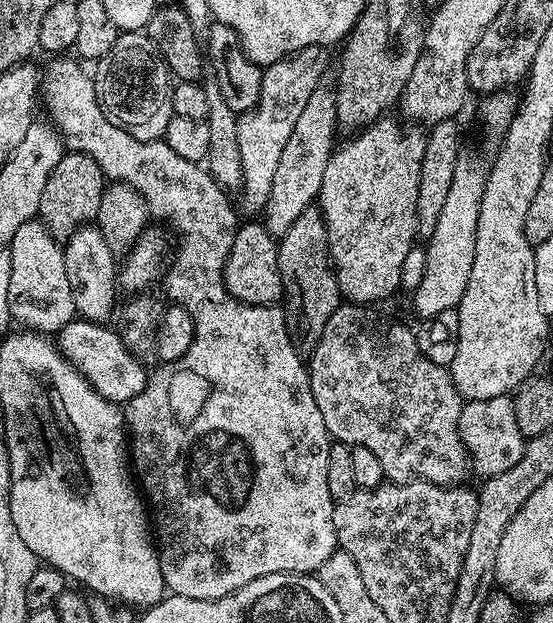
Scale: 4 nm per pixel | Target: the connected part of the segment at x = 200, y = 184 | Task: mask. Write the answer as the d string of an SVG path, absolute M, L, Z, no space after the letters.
M56 58L52 65L42 72L42 104L48 107L47 119L51 121L65 149L73 152L85 152L98 162L102 174L112 182L129 184L142 198L148 207L148 215L153 221L163 222L178 237L178 247L175 249L167 276L162 281L162 288L168 291L169 301L181 304L190 310L190 318L194 318L194 342L190 342L190 350L182 358L169 364L161 363L148 377L142 394L129 400L123 409L126 436L130 441L130 464L134 469L135 479L146 497L154 516L154 536L158 541L160 565L165 589L171 595L195 600L217 600L226 598L226 594L234 594L234 590L242 590L254 578L262 578L266 574L279 572L303 572L305 574L319 573L320 568L336 551L336 531L334 530L334 510L336 504L330 494L330 486L326 486L326 466L330 462L330 450L333 441L326 430L326 422L322 422L322 413L318 410L318 402L314 402L314 394L310 390L308 370L303 355L292 345L288 333L288 319L284 317L284 309L280 306L267 304L244 304L229 294L224 285L224 267L230 254L230 246L234 246L234 234L238 227L236 212L228 201L229 193L221 188L220 183L211 176L207 167L194 161L186 161L179 154L174 154L163 139L139 140L134 138L122 126L110 122L102 110L96 97L96 82L79 68L81 65L75 59Z

